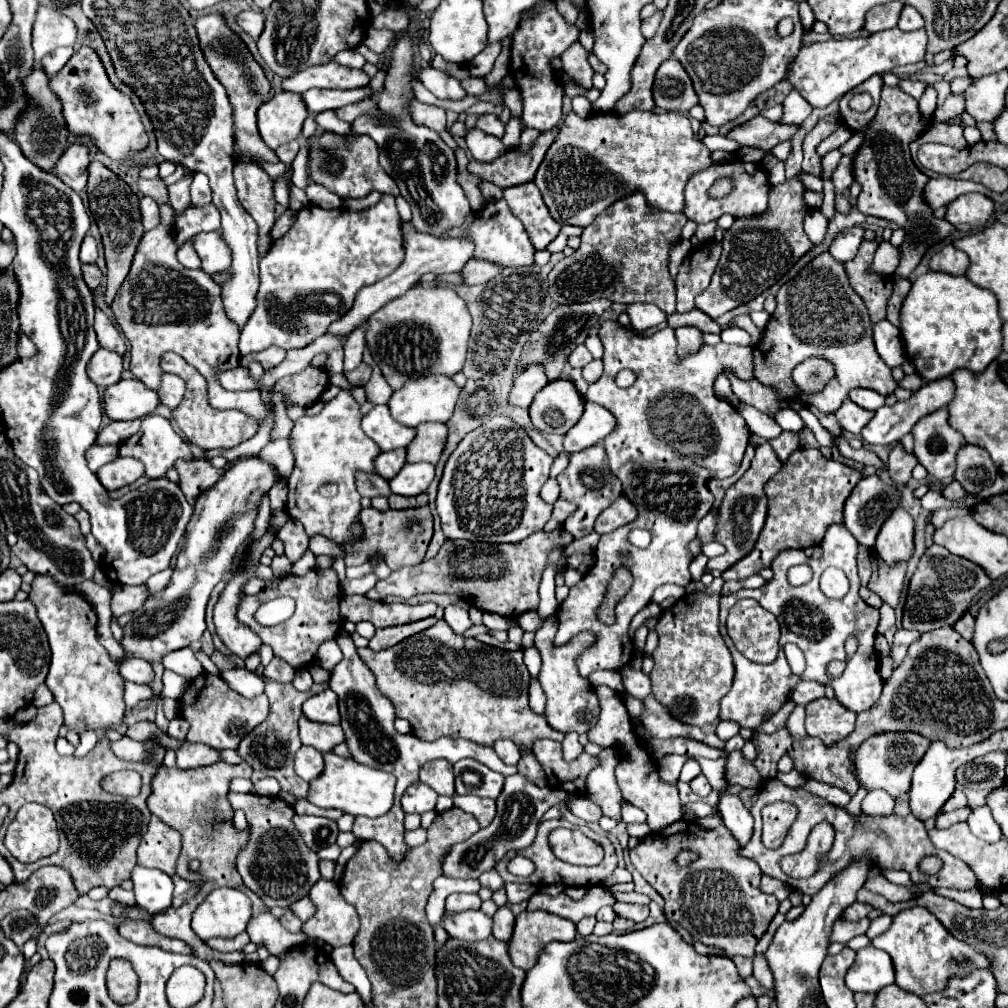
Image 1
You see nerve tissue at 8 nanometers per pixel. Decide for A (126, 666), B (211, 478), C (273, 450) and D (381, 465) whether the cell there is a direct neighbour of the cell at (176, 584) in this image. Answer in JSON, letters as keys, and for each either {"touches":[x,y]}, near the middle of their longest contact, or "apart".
{"A":{"touches":[140,658]},"B":{"touches":[210,487]},"C":{"touches":[265,461]},"D":"apart"}

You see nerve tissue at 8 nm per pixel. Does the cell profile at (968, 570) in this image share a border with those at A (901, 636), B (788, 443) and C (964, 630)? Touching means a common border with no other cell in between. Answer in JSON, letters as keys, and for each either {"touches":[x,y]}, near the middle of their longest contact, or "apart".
{"A":{"touches":[911,629]},"B":"apart","C":{"touches":[959,617]}}

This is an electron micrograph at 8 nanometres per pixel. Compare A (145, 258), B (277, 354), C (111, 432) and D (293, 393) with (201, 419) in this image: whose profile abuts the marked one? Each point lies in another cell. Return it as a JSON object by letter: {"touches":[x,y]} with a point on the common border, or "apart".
{"A":{"touches":[206,384]},"B":"apart","C":"apart","D":"apart"}

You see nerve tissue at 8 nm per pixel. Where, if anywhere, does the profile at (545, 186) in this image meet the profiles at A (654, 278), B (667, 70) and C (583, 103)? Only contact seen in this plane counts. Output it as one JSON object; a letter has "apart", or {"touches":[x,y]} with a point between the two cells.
{"A":{"touches":[625,197]},"B":{"touches":[675,111]},"C":{"touches":[581,115]}}

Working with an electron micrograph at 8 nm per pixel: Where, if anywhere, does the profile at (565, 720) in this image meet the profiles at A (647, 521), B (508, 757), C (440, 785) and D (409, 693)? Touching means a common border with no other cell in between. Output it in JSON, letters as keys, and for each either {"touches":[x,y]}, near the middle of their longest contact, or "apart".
{"A":{"touches":[570,641]},"B":"apart","C":"apart","D":{"touches":[553,727]}}

